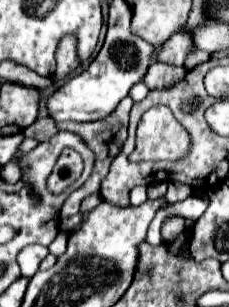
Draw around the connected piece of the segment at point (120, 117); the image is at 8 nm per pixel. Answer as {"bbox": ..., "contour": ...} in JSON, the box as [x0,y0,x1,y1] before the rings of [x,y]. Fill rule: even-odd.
{"bbox":[57,96,133,216],"contour":[[[127,96],[127,98],[121,100],[121,104],[117,106],[117,112],[113,112],[113,116],[105,116],[105,120],[95,120],[93,124],[77,124],[77,122],[59,122],[59,124],[57,124],[59,130],[69,130],[69,132],[73,132],[73,134],[79,134],[81,140],[85,140],[85,144],[89,144],[89,148],[91,148],[93,154],[95,154],[95,164],[93,164],[91,176],[87,178],[87,182],[85,182],[81,188],[77,188],[77,190],[73,190],[73,192],[69,194],[69,198],[67,198],[65,204],[61,206],[61,216],[77,214],[81,200],[83,200],[85,196],[89,196],[89,194],[99,192],[101,180],[107,176],[111,162],[117,158],[117,152],[121,152],[121,148],[123,148],[123,144],[125,144],[125,140],[127,140],[127,122],[129,122],[129,110],[131,110],[131,106],[133,106],[133,100],[131,100],[131,96]]]}

